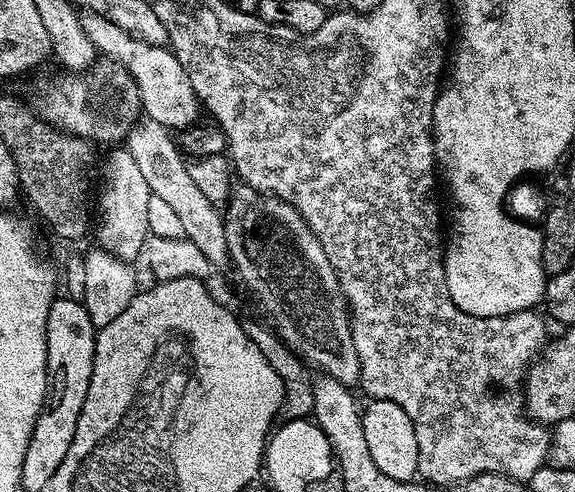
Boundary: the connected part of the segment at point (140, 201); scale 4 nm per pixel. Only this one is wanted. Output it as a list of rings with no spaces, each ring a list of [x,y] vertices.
[[[116,145],[102,159],[102,178],[98,183],[98,210],[94,215],[94,235],[103,250],[116,258],[135,261],[141,258],[144,243],[150,234],[150,197],[152,190],[146,185],[139,166],[130,157],[127,146]]]

